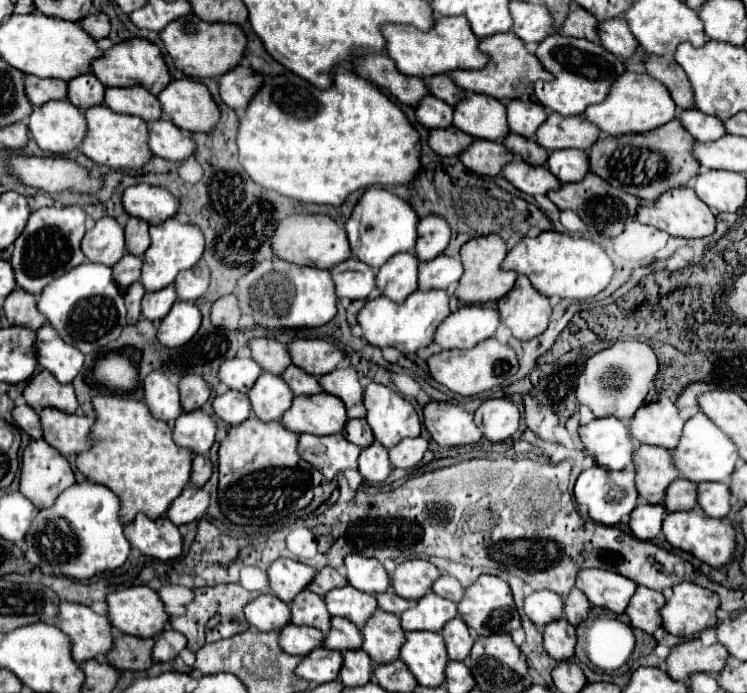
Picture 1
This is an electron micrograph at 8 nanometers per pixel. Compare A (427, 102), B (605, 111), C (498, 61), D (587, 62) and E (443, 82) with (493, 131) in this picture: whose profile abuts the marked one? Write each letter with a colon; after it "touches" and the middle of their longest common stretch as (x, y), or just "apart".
A: touches (452, 116)
B: apart
C: touches (486, 94)
D: apart
E: touches (460, 99)

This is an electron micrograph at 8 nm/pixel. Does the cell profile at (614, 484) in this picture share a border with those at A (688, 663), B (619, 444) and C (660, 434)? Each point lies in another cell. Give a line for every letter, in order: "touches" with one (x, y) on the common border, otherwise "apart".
A: apart
B: touches (613, 469)
C: apart

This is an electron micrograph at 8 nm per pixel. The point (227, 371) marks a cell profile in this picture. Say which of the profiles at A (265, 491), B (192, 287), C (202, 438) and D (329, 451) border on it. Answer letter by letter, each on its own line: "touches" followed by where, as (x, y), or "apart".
A: apart
B: apart
C: apart
D: apart

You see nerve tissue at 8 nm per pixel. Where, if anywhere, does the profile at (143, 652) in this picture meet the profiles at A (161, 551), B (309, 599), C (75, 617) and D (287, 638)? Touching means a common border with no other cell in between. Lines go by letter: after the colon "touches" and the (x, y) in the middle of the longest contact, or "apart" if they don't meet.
A: apart
B: apart
C: touches (109, 648)
D: apart

